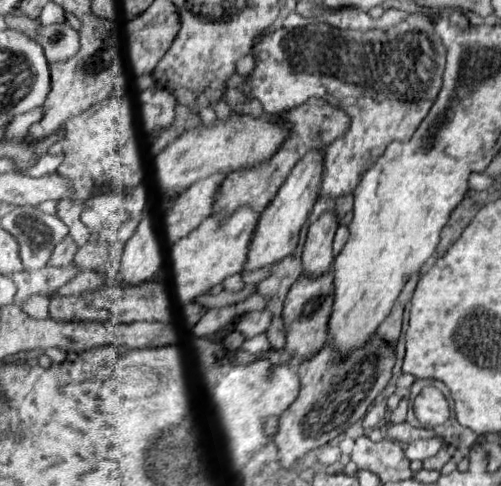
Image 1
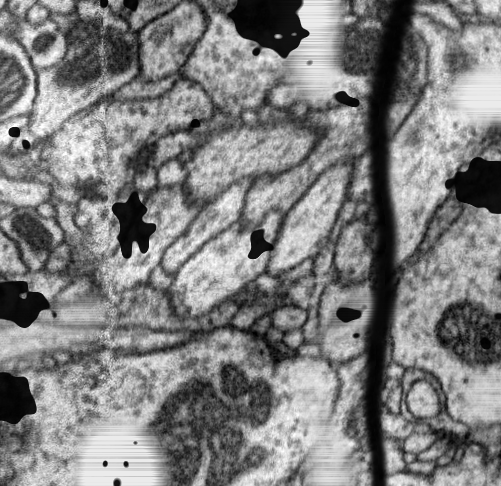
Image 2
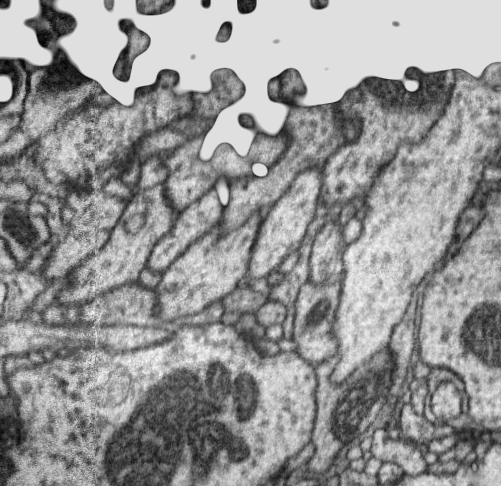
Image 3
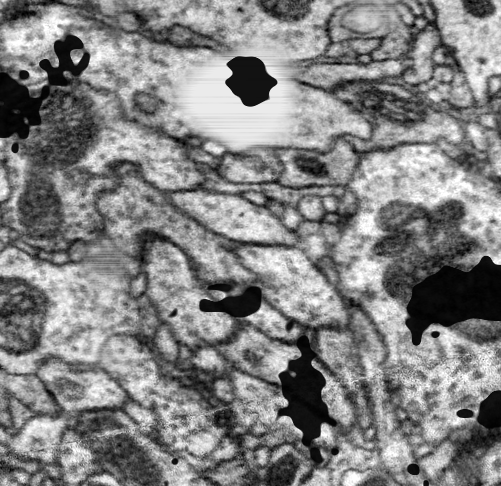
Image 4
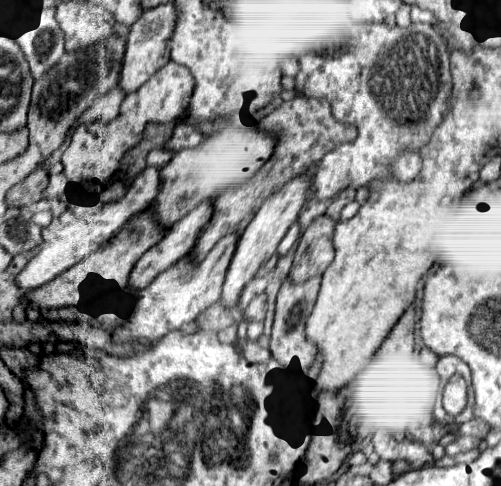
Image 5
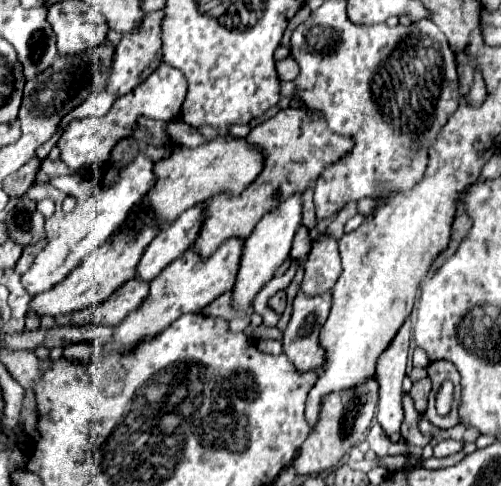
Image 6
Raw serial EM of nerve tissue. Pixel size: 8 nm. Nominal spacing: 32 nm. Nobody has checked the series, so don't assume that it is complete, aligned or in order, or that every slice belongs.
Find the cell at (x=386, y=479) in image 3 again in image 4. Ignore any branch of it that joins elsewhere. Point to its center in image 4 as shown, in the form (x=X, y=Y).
(x=442, y=56)

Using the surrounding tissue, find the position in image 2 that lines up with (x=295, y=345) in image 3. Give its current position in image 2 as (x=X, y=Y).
(x=315, y=347)

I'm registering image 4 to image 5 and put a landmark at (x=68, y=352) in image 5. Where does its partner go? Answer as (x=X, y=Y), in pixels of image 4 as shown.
(x=398, y=392)

